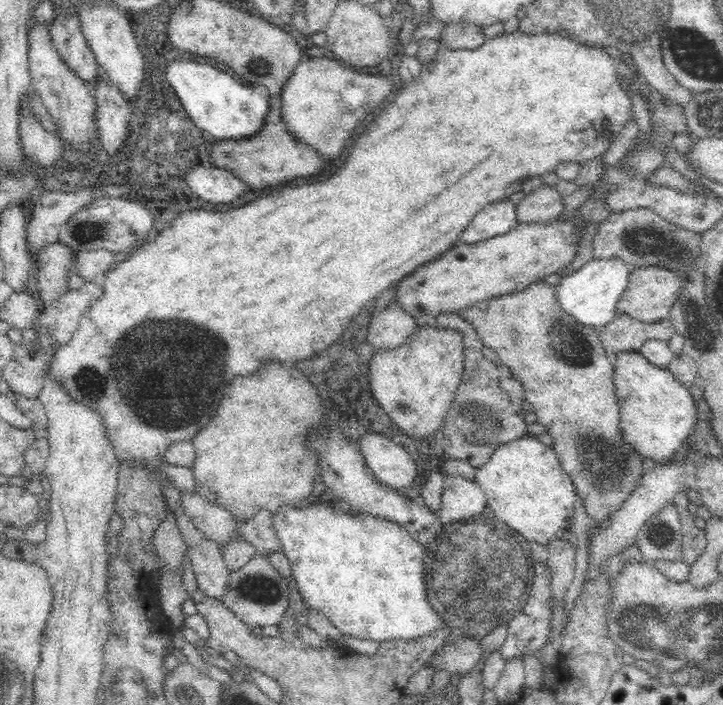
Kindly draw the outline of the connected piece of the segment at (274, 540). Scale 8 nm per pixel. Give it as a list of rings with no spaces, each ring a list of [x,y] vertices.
[[[258,508],[250,519],[241,524],[240,536],[248,541],[258,555],[267,557],[280,550],[278,537],[271,524],[271,512],[267,508]]]

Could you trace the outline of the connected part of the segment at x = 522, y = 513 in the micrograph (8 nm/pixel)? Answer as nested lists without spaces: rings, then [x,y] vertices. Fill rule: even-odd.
[[[527,434],[496,447],[490,460],[475,469],[475,481],[486,495],[486,502],[494,515],[521,532],[531,543],[545,545],[552,536],[568,535],[567,528],[573,515],[575,486],[570,475],[564,472],[555,449],[544,445],[537,436]]]

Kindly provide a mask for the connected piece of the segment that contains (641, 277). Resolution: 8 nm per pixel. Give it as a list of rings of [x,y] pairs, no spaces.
[[[660,264],[636,267],[630,274],[628,287],[618,302],[617,311],[626,313],[642,322],[656,322],[669,317],[674,305],[680,300],[680,294],[685,288],[694,283],[686,269],[672,269]]]

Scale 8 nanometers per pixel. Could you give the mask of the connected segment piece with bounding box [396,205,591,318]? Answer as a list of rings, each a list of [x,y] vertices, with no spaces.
[[[582,205],[566,218],[560,214],[552,220],[519,222],[501,236],[473,244],[459,240],[433,261],[414,270],[400,284],[396,284],[396,299],[404,302],[406,311],[416,318],[421,311],[434,316],[455,313],[489,297],[502,295],[503,292],[520,290],[572,264],[580,252],[584,228],[590,222],[589,214]]]

